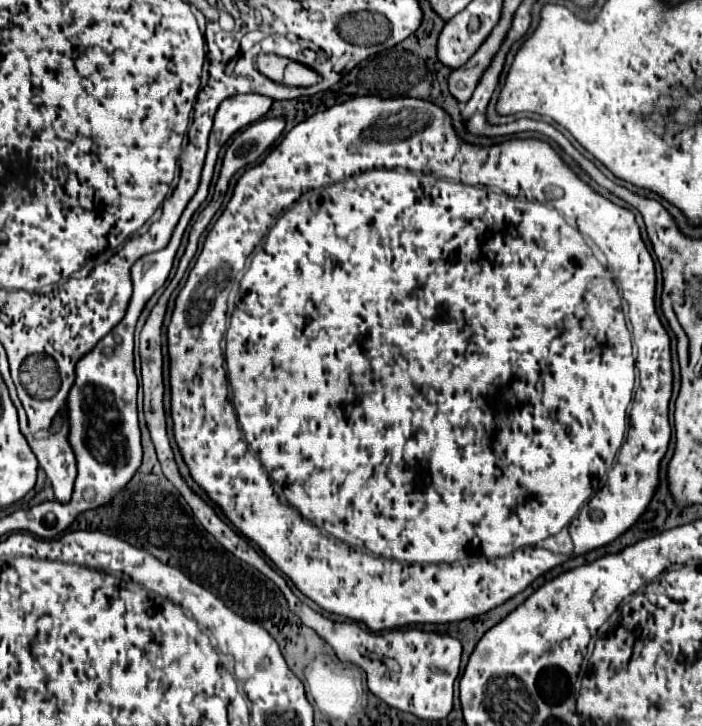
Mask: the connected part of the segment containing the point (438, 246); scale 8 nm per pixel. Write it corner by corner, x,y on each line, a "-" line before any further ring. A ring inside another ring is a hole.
357,96
357,98
351,98
351,100
347,100
347,102
343,102
343,104
335,104
335,106
331,106
331,108
329,108
329,110
323,110
323,112
317,112
317,114
313,114
313,116
309,116
309,118
307,118
307,120
303,120
303,122
299,122
299,124
297,124
297,126
295,126
295,128
293,128
293,130
289,130
289,132
287,132
287,134
285,134
285,138
283,138
283,140
281,140
281,142
279,142
279,146
275,146
275,148
273,148
273,150
271,150
271,152
269,152
269,154
267,154
267,158
265,158
265,160
263,160
263,162
261,162
261,164
257,164
257,166
253,166
253,168
249,168
249,170
247,170
247,172
245,172
245,174
243,174
243,176
241,176
241,178
239,178
239,180
237,180
237,184
235,184
235,190
233,190
233,196
231,196
231,200
229,200
229,204
227,204
227,206
225,206
225,210
223,210
223,214
221,214
221,216
219,216
219,220
217,220
217,222
215,222
215,226
213,226
213,228
211,228
211,232
209,232
209,234
207,234
207,238
205,238
205,244
203,244
203,250
201,250
201,254
199,254
199,258
197,258
197,262
195,262
195,266
193,266
193,268
191,268
191,272
189,272
189,278
187,278
187,282
185,282
185,286
183,286
183,288
181,288
181,292
179,292
179,296
177,296
177,300
175,300
175,308
173,308
173,316
171,316
171,322
169,322
169,326
167,326
167,344
169,344
169,384
171,384
171,418
173,418
173,438
175,438
175,442
177,442
177,446
179,446
179,450
181,450
181,456
183,456
183,460
185,460
185,464
187,464
187,468
189,468
189,474
191,474
191,478
193,478
193,480
195,480
195,482
197,482
197,484
199,484
199,486
201,486
201,490
203,490
203,492
205,492
205,494
207,494
207,496
209,496
209,498
211,498
211,500
213,500
213,502
215,502
215,504
217,504
217,506
219,506
219,508
221,508
221,510
223,510
223,514
225,514
225,516
227,516
227,518
229,518
229,520
231,520
231,524
233,524
233,526
235,526
235,528
237,528
237,530
239,530
239,532
241,532
241,534
243,534
243,536
245,536
245,538
247,538
247,540
251,540
251,542
255,542
255,544
257,544
257,546
259,546
259,548
261,548
261,552
263,552
263,554
265,554
265,556
267,556
267,558
269,558
269,560
271,560
271,562
273,562
273,564
275,564
275,566
277,566
277,568
279,568
279,570
281,570
281,572
283,572
283,574
285,574
285,576
289,576
289,578
291,578
291,582
293,582
293,584
295,584
295,586
297,586
297,588
299,588
299,590
301,590
301,592
303,592
303,594
305,594
305,596
307,596
307,598
311,598
311,600
313,600
313,602
315,602
315,604
317,604
317,606
319,606
319,608
323,608
323,610
327,610
327,612
331,612
331,614
337,614
337,616
343,616
343,618
349,618
349,620
357,620
357,622
363,622
363,624
367,624
367,628
369,628
369,630
373,630
373,632
381,632
381,630
391,630
391,628
403,628
403,626
411,626
411,624
447,624
447,622
461,622
461,620
467,620
467,618
475,618
475,616
481,616
481,614
485,614
485,612
489,612
489,610
491,610
491,608
495,608
495,606
499,606
499,604
503,604
503,602
507,602
507,600
511,600
511,598
513,598
513,596
515,596
515,594
519,594
519,592
523,592
523,590
525,590
525,588
527,588
527,586
529,586
529,584
531,584
531,582
533,582
533,580
535,580
535,578
537,578
537,576
541,576
541,574
543,574
543,572
547,572
547,570
551,570
551,568
553,568
553,566
557,566
557,564
563,564
563,562
565,562
565,560
569,560
569,558
575,558
575,556
581,556
581,554
585,554
585,552
591,552
591,550
595,550
595,548
601,548
601,546
605,546
605,544
609,544
609,542
613,542
613,540
617,540
617,538
619,538
619,536
621,536
621,534
625,534
625,532
627,532
627,530
629,530
629,528
631,528
631,526
633,526
633,524
635,524
635,522
637,522
637,520
639,520
639,516
641,516
641,514
643,514
643,512
645,512
645,510
647,510
647,506
649,506
649,502
651,502
651,500
653,500
653,496
655,496
655,492
657,492
657,486
659,486
659,466
661,466
661,460
663,460
663,456
665,456
665,454
667,454
667,448
669,448
669,440
671,440
671,424
669,424
669,400
671,400
671,394
673,394
673,368
671,368
671,338
669,338
669,334
667,334
667,330
665,330
665,328
663,328
663,324
661,324
661,320
659,320
659,316
657,316
657,310
655,310
655,264
653,264
653,258
651,258
651,254
649,254
649,250
647,250
647,246
645,246
645,242
643,242
643,238
641,238
641,230
639,230
639,226
637,226
637,222
635,222
635,214
633,214
633,212
631,212
631,210
629,210
629,208
623,208
623,206
619,206
619,204
613,204
613,202
611,202
611,200
607,200
607,198
605,198
605,196
601,196
601,194
597,194
597,192
595,192
595,190
593,190
593,188
591,188
591,186
589,186
589,184
587,184
587,182
583,182
583,180
581,180
581,178
579,178
579,176
577,176
577,174
575,174
575,172
573,172
573,168
569,168
569,166
567,166
567,162
565,162
565,160
563,160
563,158
561,158
561,156
559,156
559,154
557,154
557,152
555,152
555,150
553,150
553,146
551,146
551,144
549,144
549,142
545,142
545,140
537,140
537,138
511,138
511,140
505,140
505,142
499,142
499,144
489,144
489,146
479,146
479,144
469,144
469,142
467,142
467,140
463,140
463,138
459,138
459,134
457,134
457,132
455,132
455,128
453,128
453,124
451,124
451,118
449,118
449,116
445,116
445,114
443,114
443,108
439,108
439,106
437,106
437,104
431,104
431,102
429,102
429,100
421,100
421,98
379,98
379,96
-
241,270
243,270
243,272
245,272
245,274
243,274
243,276
241,276
241,282
239,282
239,292
237,292
237,302
235,302
235,308
233,308
233,314
231,314
231,320
229,320
229,321
228,321
228,319
227,319
227,296
229,296
229,292
231,292
231,286
233,286
233,280
235,280
235,278
237,278
237,274
239,274
239,272
241,272
-
283,274
285,274
285,278
287,278
287,276
295,276
295,281
285,281
285,280
283,280
-
224,336
225,336
225,362
227,362
227,376
229,376
229,382
231,382
231,390
233,390
233,410
235,410
235,412
231,412
231,406
230,406
230,405
229,405
229,402
228,402
228,401
227,401
227,396
228,396
228,387
227,387
227,378
225,378
225,368
223,368
223,354
221,354
221,348
219,348
219,342
221,342
221,338
224,338
-
567,524
569,524
569,536
571,536
571,540
573,540
573,552
571,552
571,554
553,554
553,552
549,552
549,550
545,550
545,548
541,548
541,546
537,546
537,544
539,544
539,542
543,542
543,540
545,540
545,538
549,538
549,536
553,536
553,534
557,534
557,532
561,532
561,528
563,528
563,526
567,526

